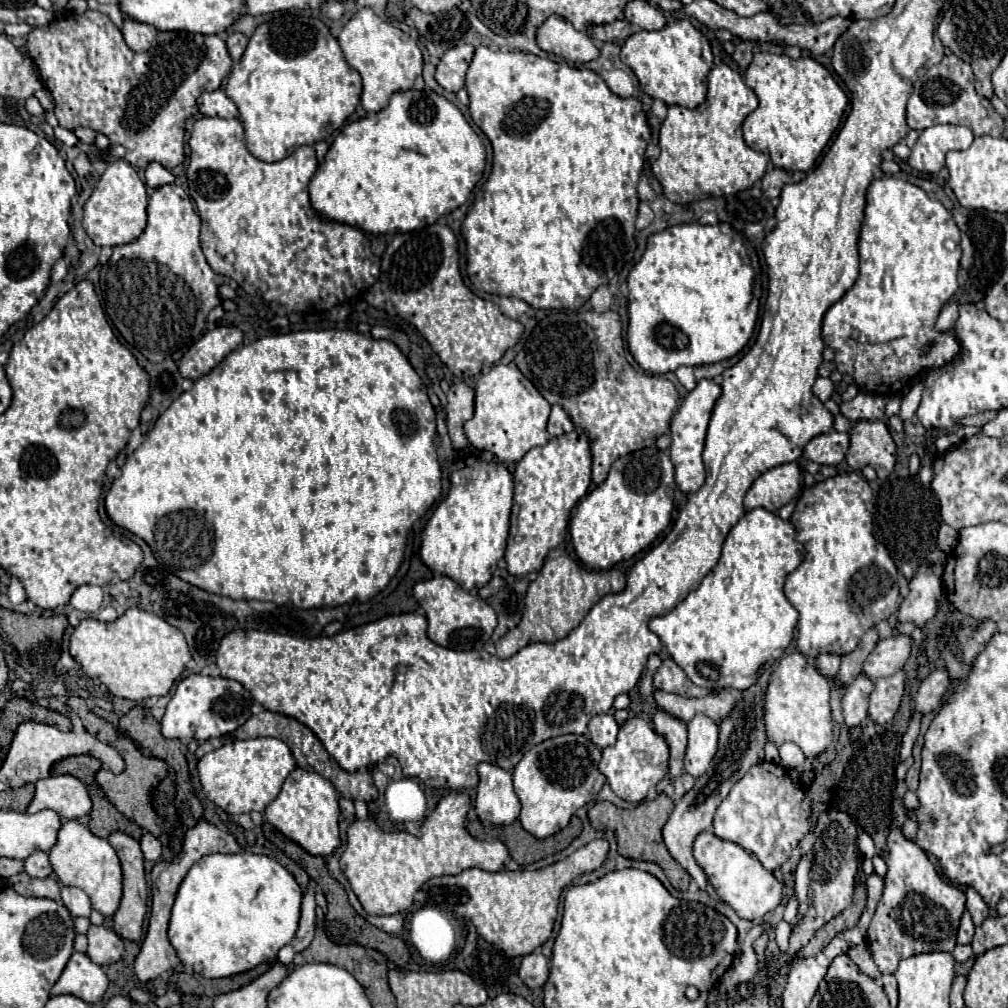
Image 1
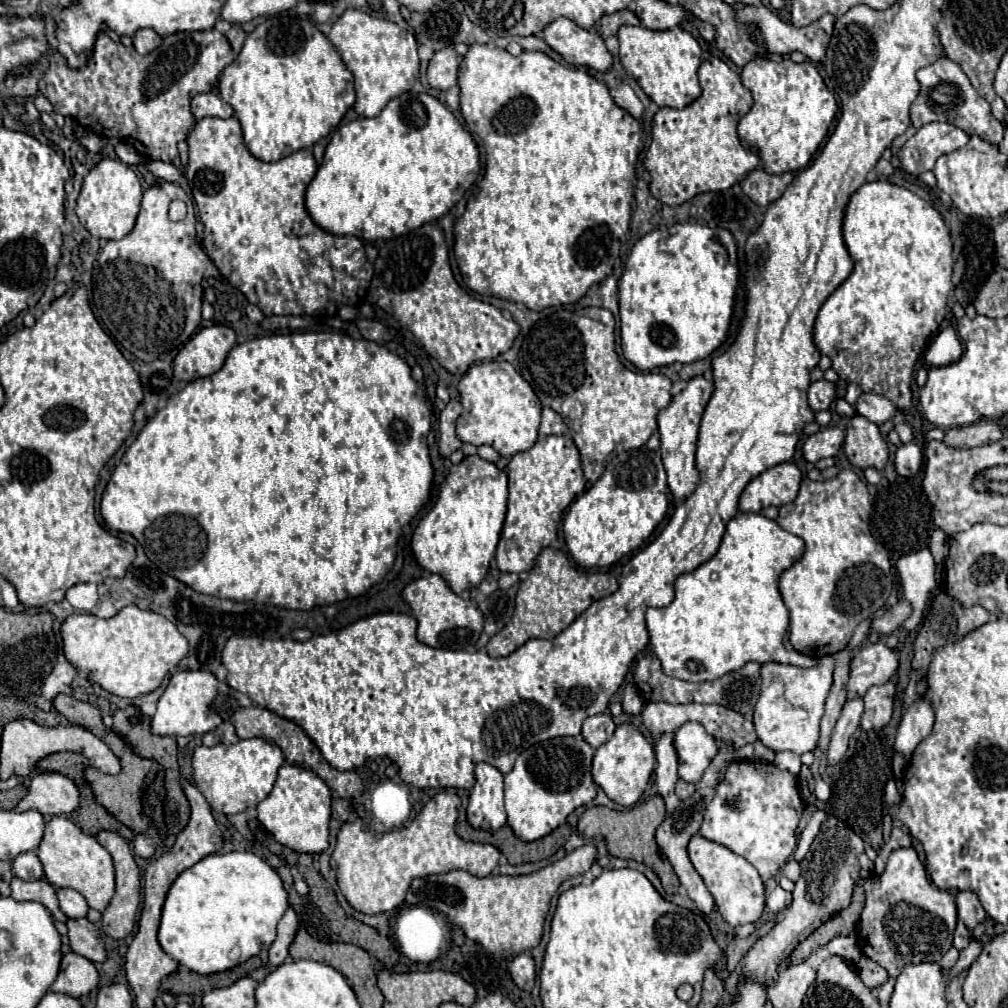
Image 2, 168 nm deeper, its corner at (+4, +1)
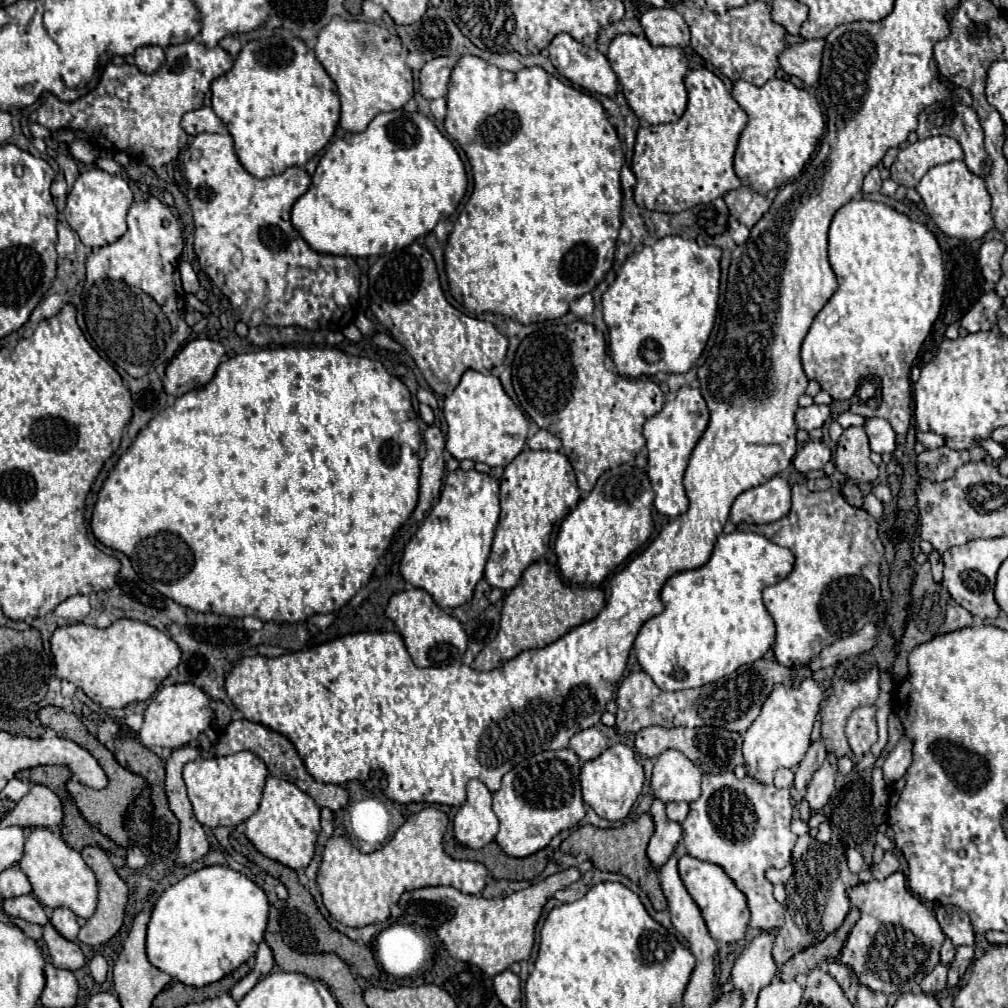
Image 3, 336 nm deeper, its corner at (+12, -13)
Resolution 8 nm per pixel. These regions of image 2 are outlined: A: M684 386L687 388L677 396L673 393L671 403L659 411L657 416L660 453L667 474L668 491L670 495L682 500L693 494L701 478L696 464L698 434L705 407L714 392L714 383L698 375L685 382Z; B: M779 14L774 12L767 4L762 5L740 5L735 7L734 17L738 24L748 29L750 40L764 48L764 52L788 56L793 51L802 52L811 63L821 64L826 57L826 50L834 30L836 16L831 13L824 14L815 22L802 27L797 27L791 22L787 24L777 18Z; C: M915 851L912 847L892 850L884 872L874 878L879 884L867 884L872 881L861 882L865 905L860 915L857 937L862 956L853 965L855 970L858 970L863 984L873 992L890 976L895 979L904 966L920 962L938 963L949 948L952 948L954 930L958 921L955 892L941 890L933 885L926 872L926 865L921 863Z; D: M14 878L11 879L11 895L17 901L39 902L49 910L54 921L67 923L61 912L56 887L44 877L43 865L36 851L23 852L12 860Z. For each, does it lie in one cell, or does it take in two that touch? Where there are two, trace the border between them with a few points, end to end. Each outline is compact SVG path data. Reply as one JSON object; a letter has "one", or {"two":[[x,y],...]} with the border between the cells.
{"A":"one","B":"one","C":{"two":[[862,954],[864,953],[875,961],[889,976]]},"D":{"two":[[14,876],[29,880],[43,877]]}}

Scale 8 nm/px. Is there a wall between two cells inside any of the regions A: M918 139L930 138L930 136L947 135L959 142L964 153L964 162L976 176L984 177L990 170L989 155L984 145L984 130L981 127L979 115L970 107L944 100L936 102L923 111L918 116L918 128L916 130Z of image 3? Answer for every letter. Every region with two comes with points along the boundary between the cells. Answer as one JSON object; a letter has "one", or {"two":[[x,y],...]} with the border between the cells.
{"A":"one"}

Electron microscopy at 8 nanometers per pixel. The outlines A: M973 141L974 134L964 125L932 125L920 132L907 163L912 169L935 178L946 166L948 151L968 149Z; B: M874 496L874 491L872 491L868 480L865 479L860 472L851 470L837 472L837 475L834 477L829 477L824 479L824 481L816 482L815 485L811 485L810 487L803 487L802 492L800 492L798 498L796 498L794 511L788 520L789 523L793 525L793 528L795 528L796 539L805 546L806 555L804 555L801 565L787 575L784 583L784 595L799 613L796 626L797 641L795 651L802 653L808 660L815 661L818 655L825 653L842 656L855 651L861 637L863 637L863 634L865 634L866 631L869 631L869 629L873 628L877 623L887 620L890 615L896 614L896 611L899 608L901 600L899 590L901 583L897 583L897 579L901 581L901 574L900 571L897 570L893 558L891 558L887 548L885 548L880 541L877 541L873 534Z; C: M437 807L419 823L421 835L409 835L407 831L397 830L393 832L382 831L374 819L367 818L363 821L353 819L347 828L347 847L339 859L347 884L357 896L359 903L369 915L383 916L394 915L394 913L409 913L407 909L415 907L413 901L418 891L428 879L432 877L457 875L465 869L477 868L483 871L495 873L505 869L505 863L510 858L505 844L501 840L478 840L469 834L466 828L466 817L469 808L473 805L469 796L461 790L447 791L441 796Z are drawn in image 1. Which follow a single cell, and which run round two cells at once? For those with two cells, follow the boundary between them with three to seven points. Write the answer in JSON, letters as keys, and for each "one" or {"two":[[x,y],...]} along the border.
{"A":"one","B":"one","C":"one"}

